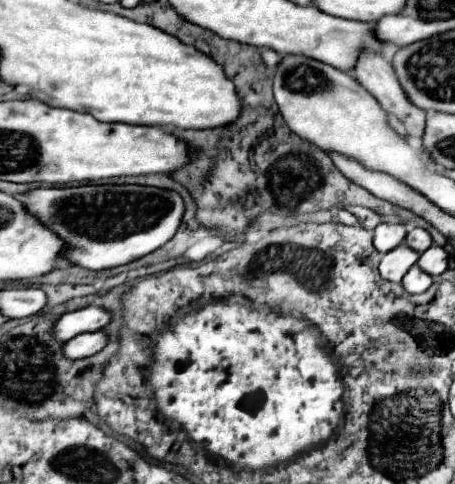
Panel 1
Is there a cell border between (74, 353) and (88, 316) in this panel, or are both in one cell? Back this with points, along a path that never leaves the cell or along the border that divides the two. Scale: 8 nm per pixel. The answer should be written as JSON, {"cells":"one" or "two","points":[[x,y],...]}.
{"cells":"two","points":[[64,344],[69,339],[74,339],[77,335],[81,335],[81,333],[98,331],[99,329],[105,328]]}

